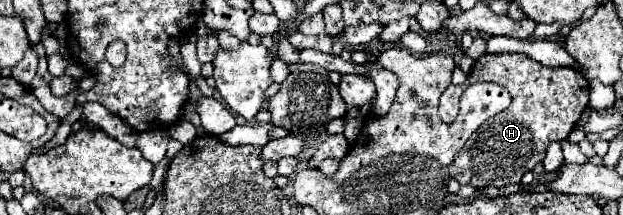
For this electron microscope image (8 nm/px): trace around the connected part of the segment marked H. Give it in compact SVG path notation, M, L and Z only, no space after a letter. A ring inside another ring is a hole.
M500 53L500 55L482 55L476 59L466 83L450 85L439 101L439 115L445 123L453 122L459 110L459 101L464 89L478 81L492 81L508 89L512 95L512 103L506 111L488 119L458 151L450 175L460 185L472 185L476 189L484 189L506 171L506 185L520 183L522 175L532 171L538 163L542 163L546 155L546 147L550 141L562 141L576 127L582 113L588 107L588 91L590 85L578 69L570 67L544 67L542 63L516 53Z

